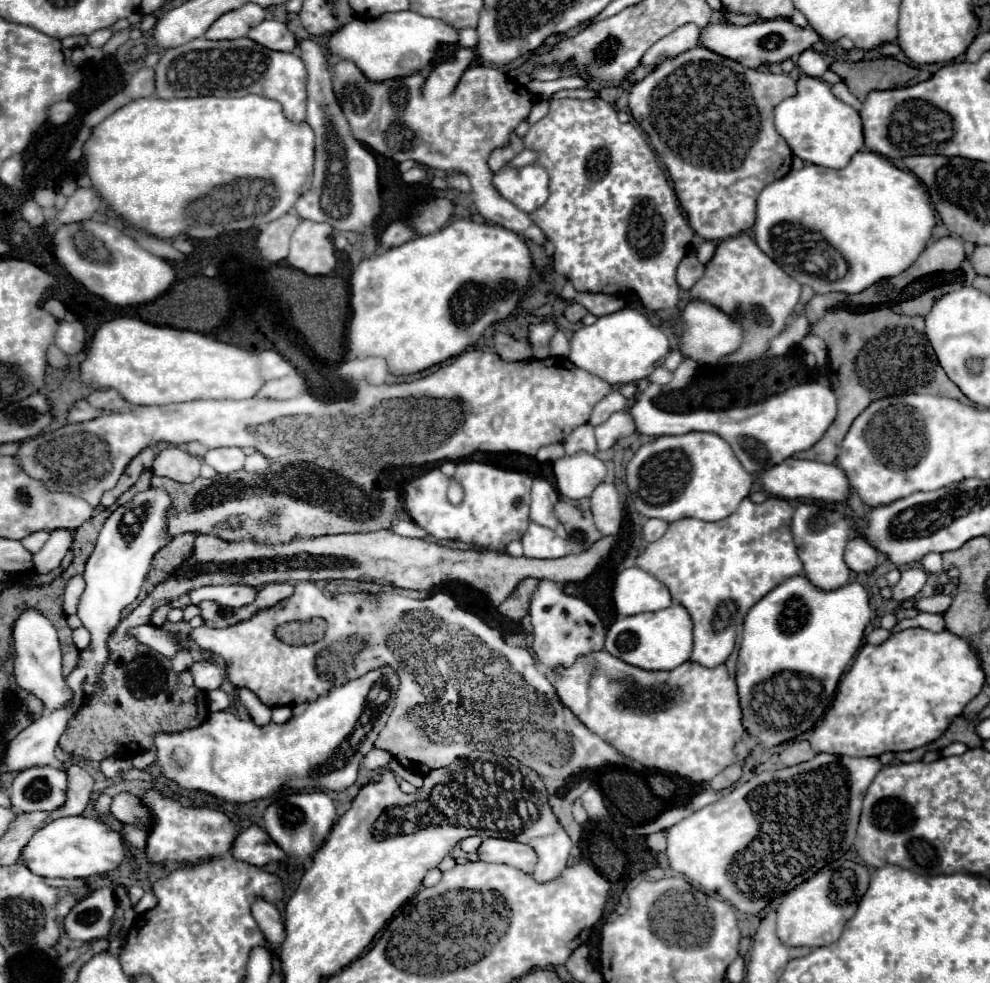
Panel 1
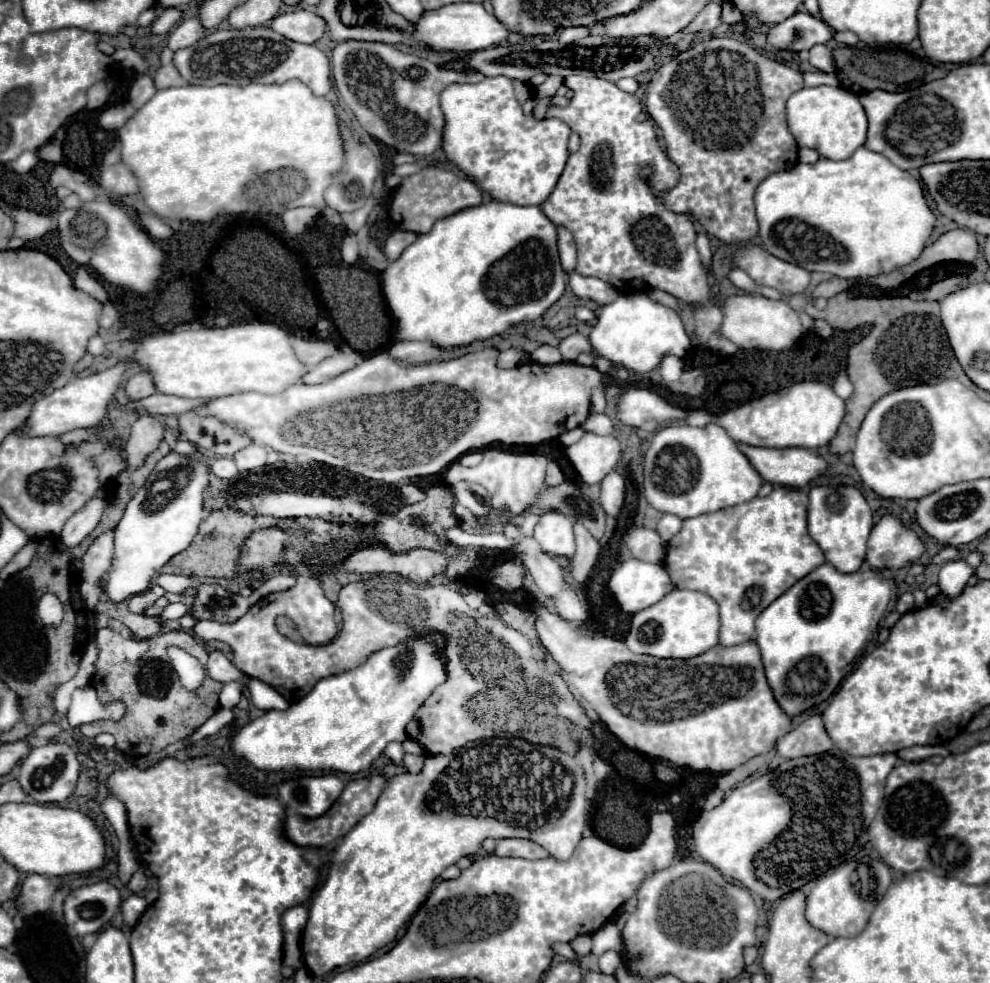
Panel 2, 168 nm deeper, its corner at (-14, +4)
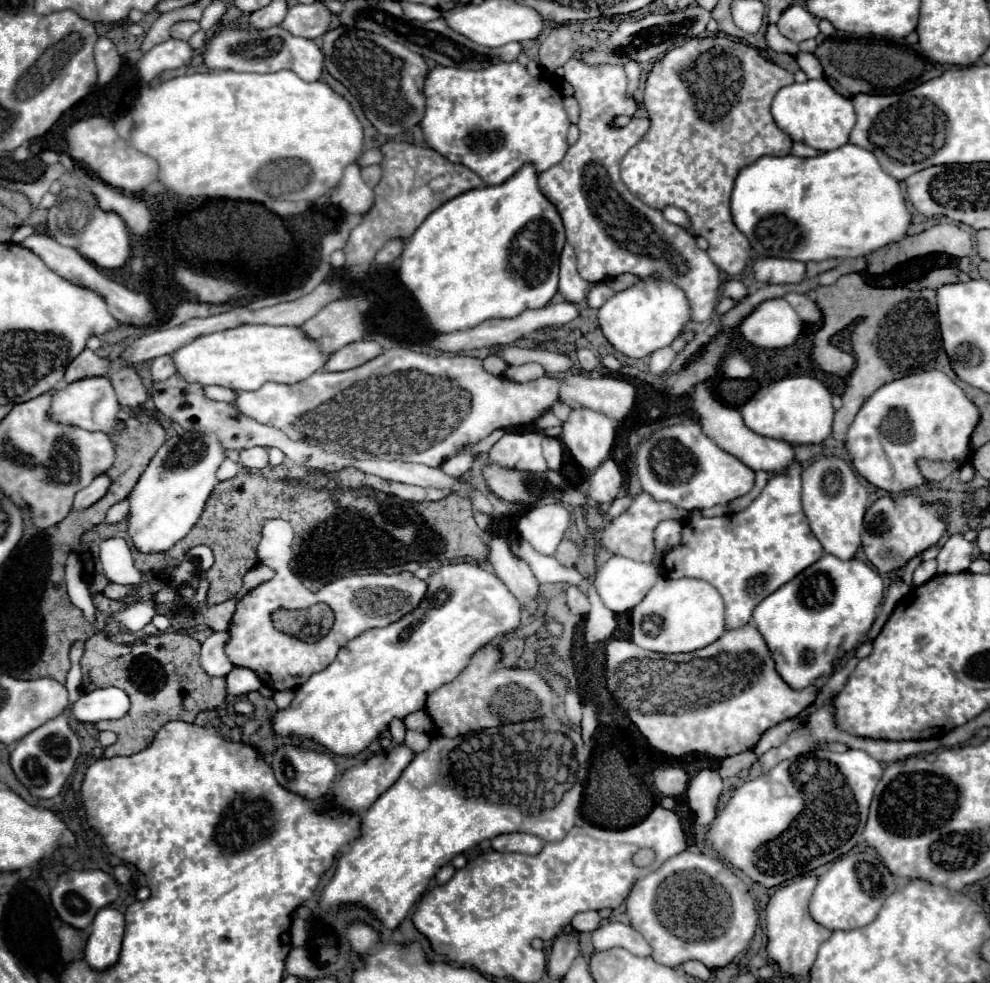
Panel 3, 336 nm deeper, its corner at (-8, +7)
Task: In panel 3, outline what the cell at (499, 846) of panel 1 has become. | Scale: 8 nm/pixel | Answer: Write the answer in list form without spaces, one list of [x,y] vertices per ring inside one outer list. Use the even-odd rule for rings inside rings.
[[[508,833],[508,835],[494,837],[492,847],[496,851],[516,851],[516,853],[526,853],[526,855],[536,855],[542,851],[544,841],[530,833]]]

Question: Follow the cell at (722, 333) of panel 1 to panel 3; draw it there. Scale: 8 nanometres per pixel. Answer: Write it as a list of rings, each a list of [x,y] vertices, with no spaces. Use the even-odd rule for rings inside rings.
[[[786,299],[764,301],[740,325],[742,337],[762,349],[788,347],[798,339],[800,331],[802,321]]]

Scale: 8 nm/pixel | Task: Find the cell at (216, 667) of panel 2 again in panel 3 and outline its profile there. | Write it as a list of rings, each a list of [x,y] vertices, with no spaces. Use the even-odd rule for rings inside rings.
[[[228,631],[222,633],[212,633],[210,637],[206,637],[206,641],[202,643],[202,655],[200,655],[200,665],[202,669],[210,675],[210,677],[226,677],[232,671],[232,663],[228,661],[224,647],[230,639]]]

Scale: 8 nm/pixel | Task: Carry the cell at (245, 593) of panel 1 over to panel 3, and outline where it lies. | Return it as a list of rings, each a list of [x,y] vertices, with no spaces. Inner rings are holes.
[[[110,537],[100,543],[100,561],[104,565],[104,575],[110,583],[138,585],[142,581],[156,579],[152,573],[144,575],[134,567],[130,545],[122,537]]]

